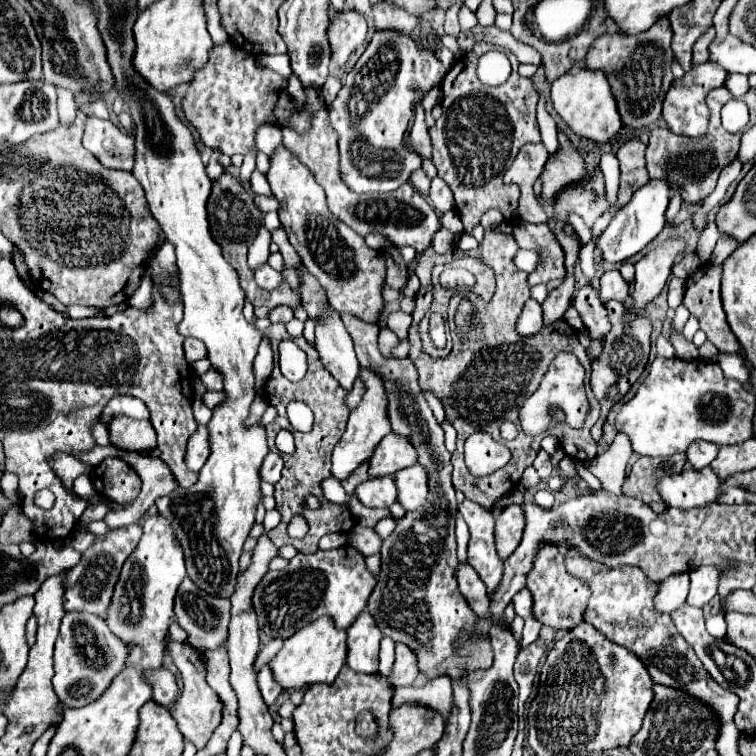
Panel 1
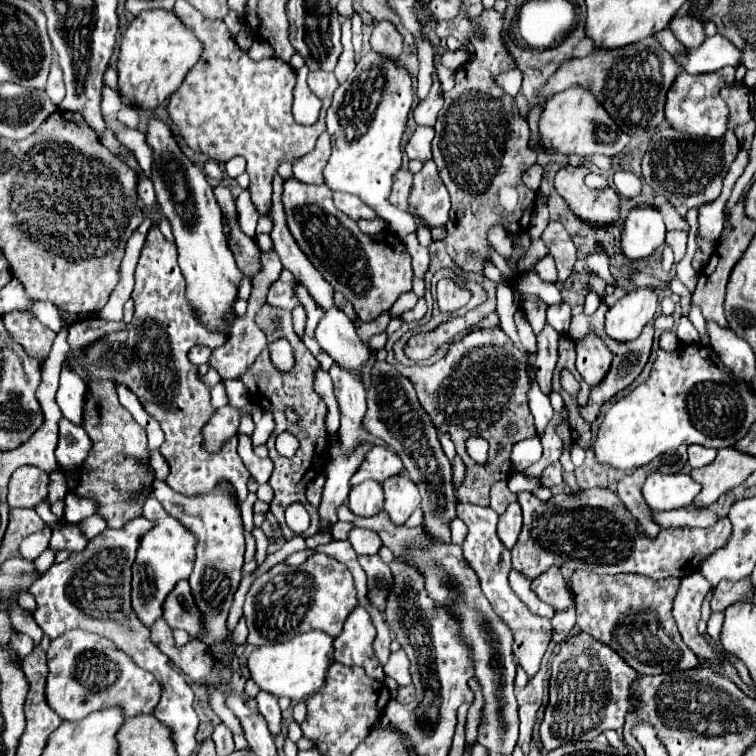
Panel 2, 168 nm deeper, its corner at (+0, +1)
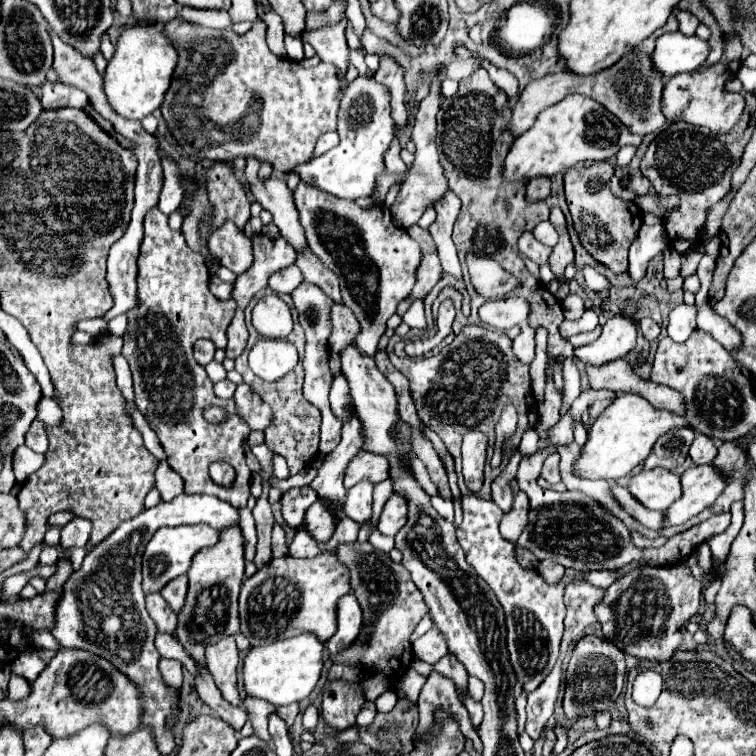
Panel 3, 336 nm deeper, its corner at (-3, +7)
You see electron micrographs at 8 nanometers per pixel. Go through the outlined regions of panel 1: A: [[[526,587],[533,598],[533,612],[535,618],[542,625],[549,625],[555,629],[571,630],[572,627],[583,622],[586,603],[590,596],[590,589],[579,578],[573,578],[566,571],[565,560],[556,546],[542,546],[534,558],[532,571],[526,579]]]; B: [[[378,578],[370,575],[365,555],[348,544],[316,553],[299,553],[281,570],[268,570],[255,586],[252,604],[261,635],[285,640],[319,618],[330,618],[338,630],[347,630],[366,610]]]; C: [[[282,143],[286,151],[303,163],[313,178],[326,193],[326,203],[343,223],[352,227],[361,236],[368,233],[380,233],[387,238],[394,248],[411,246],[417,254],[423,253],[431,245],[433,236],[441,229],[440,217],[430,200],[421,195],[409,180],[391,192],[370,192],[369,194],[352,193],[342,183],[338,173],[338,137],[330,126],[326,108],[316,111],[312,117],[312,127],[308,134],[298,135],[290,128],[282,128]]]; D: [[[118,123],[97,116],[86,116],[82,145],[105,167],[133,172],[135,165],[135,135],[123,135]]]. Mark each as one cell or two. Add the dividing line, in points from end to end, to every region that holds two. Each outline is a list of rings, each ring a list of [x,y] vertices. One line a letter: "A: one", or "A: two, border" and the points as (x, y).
A: one
B: one
C: one
D: one

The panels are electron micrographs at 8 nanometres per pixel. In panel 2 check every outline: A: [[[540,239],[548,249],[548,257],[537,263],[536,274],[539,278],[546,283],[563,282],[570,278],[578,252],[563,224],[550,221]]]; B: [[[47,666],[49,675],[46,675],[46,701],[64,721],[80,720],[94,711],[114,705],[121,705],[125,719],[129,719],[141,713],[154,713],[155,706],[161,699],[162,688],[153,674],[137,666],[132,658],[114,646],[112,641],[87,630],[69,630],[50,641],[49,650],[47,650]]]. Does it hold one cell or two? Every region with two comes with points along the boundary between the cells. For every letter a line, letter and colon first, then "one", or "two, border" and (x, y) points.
A: two, border (548, 257), (553, 260), (558, 281)
B: one

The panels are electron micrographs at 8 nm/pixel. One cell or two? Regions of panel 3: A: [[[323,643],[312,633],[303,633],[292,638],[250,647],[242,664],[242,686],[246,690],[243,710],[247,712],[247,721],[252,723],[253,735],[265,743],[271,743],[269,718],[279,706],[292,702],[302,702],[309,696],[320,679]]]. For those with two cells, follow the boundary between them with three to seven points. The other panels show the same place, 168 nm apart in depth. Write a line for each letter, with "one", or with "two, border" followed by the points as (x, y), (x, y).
A: two, border (247, 695), (260, 697), (276, 707)

